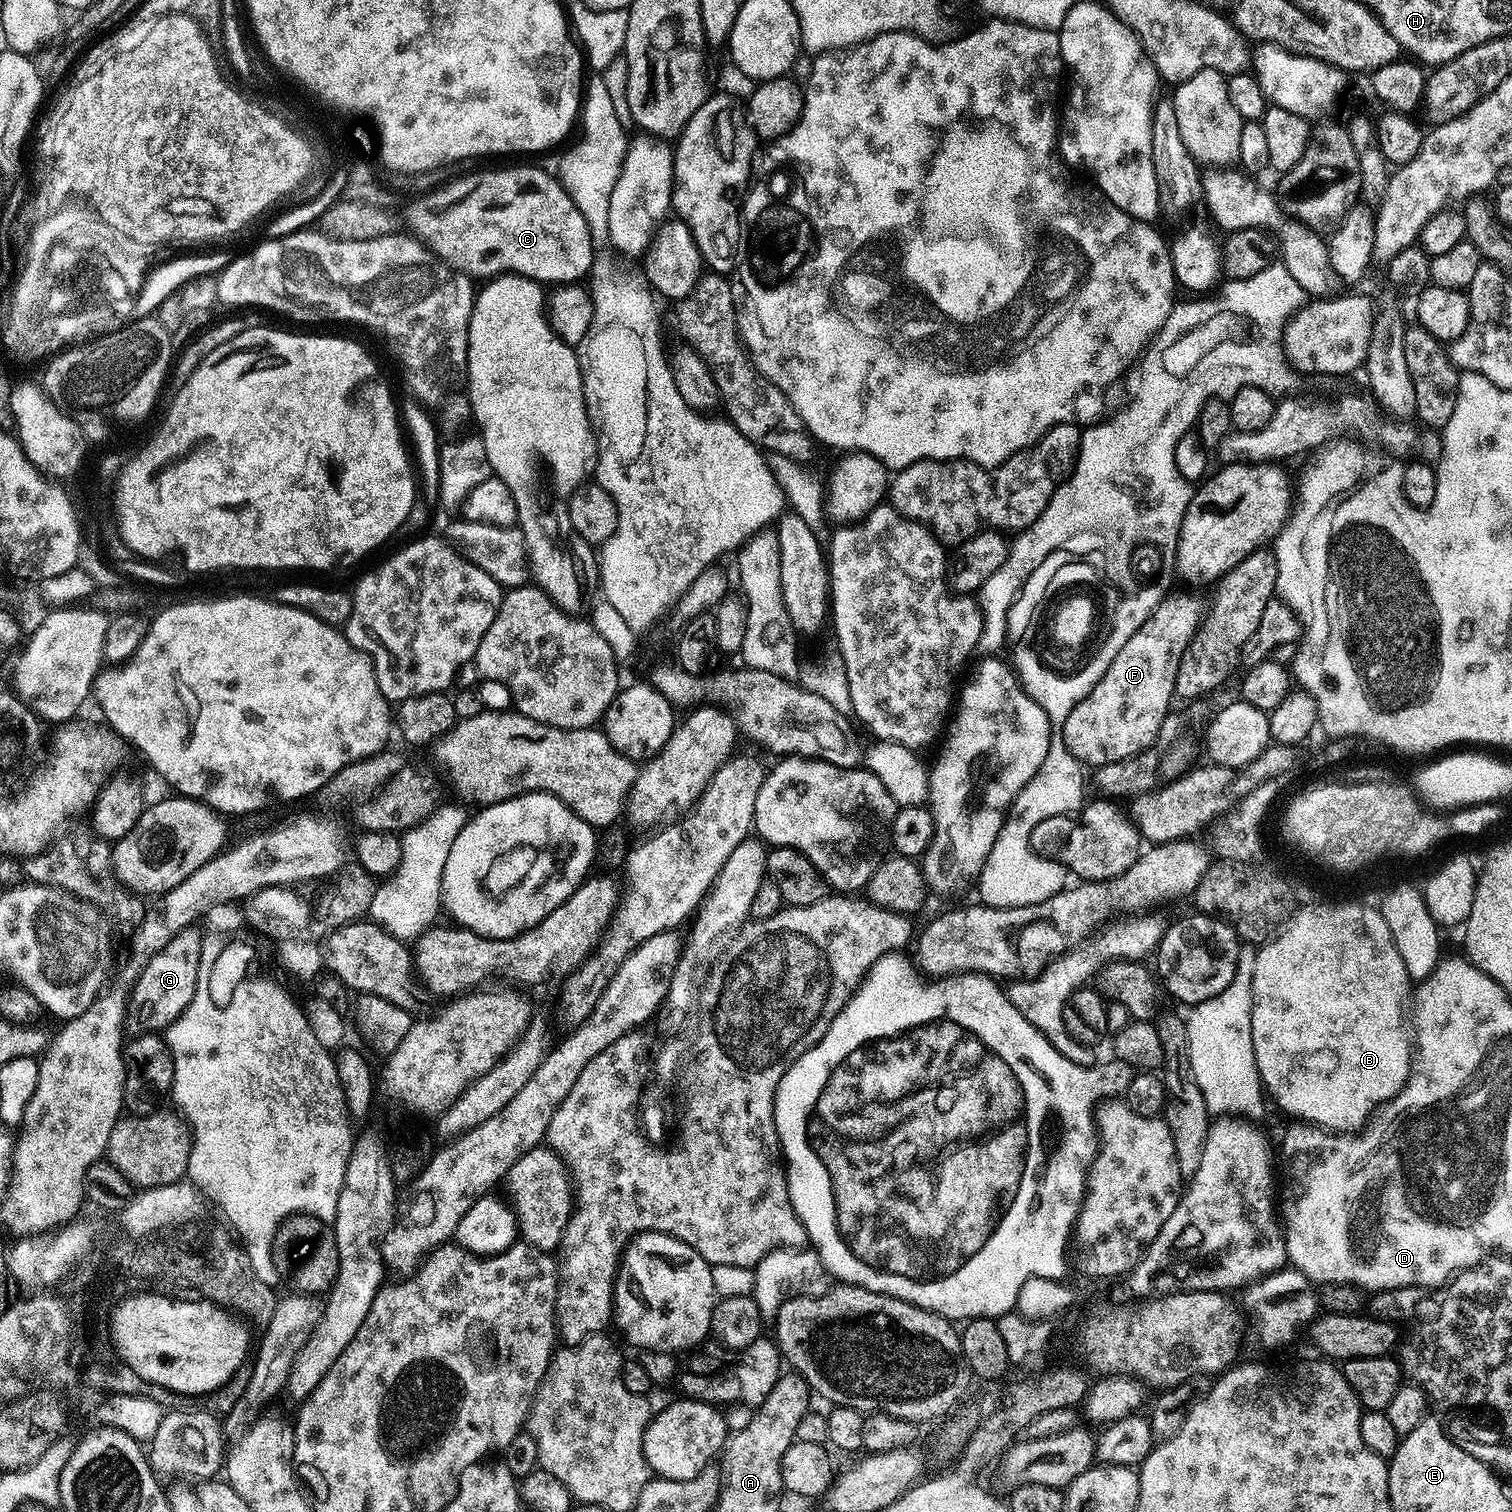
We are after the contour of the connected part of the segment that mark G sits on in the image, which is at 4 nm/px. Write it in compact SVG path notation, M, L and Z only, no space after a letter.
M193 926L174 934L162 950L146 964L142 978L134 986L131 998L128 999L127 1023L132 1024L140 1034L160 1034L171 1026L176 1019L190 1006L196 993L200 959L204 957L205 941L200 940L199 927Z

